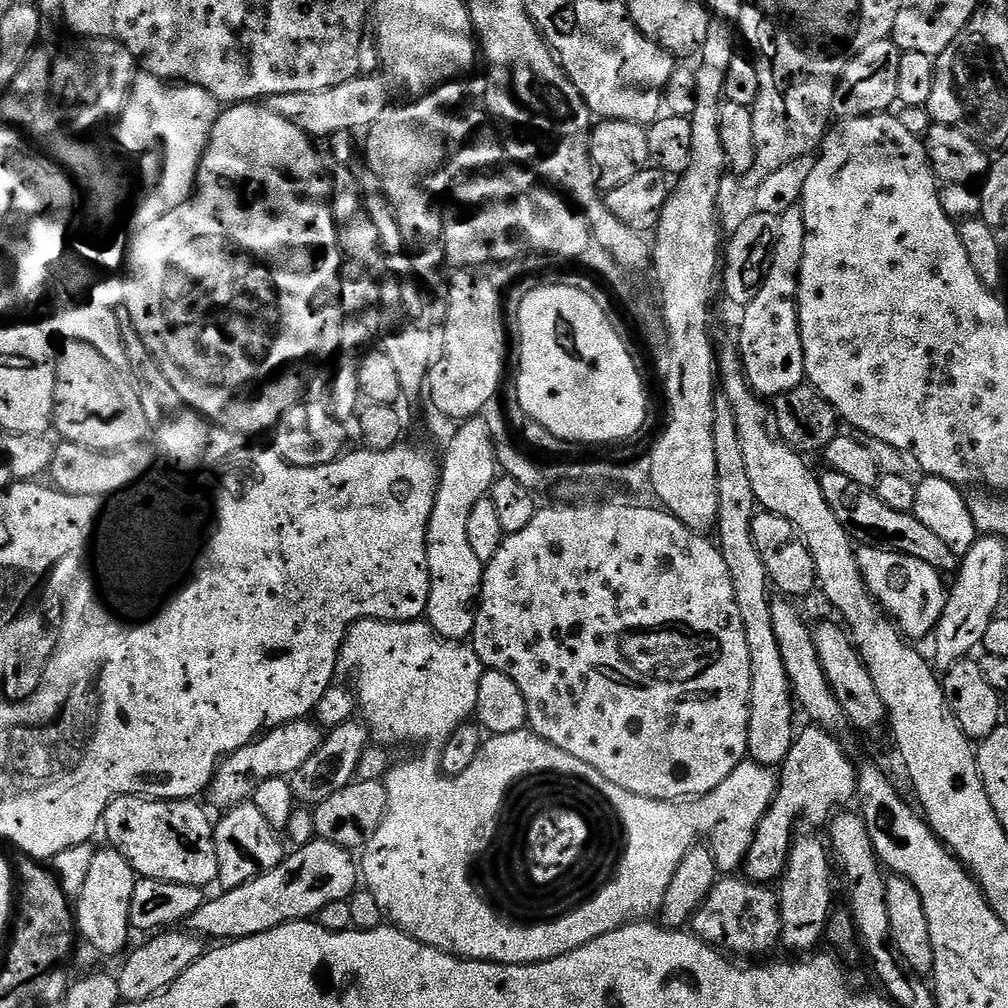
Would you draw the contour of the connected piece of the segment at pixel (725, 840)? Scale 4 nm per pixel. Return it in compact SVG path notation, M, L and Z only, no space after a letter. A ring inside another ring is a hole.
M531 730L492 736L485 739L480 748L478 758L467 770L457 776L446 776L440 771L439 763L432 760L408 760L405 764L392 766L382 783L386 790L388 806L374 838L364 845L358 860L358 868L362 873L362 884L367 892L374 894L378 906L382 906L389 925L395 926L406 935L412 936L439 952L447 952L449 956L459 956L462 960L485 960L491 964L541 964L544 960L553 960L565 956L567 952L586 946L594 938L602 938L602 934L610 934L625 924L647 921L659 913L662 898L666 898L666 886L670 886L670 878L674 878L674 870L678 870L678 862L686 858L690 849L697 847L700 832L712 835L710 847L716 859L716 870L720 874L732 874L743 865L746 854L754 842L754 834L758 830L758 822L771 806L776 796L778 776L771 768L763 768L760 764L745 758L738 767L710 794L687 800L655 800L642 798L642 794L630 794L630 790L622 790L622 786L614 786L594 766L586 766L586 762L578 762L574 754L566 754L566 750L558 750L550 742L546 742Z

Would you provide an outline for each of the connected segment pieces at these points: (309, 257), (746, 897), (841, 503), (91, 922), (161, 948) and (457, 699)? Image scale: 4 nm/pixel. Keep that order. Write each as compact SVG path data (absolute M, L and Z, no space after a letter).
M245 102L225 107L219 113L208 139L208 149L200 163L196 175L196 187L192 196L178 210L170 210L158 222L150 226L136 228L128 246L126 261L126 302L130 318L142 334L142 342L150 350L152 357L160 363L160 368L170 378L174 390L194 412L207 416L214 424L245 437L255 432L275 429L276 423L286 414L286 410L301 403L304 392L304 376L300 371L311 360L324 360L337 355L340 346L340 269L342 253L336 237L336 219L332 216L332 193L334 185L326 171L326 164L316 153L313 137L307 136L294 122L288 122L282 114L270 110L264 102Z
M720 878L717 879L716 884L710 890L710 894L707 898L701 902L700 909L692 916L692 922L690 925L691 931L694 933L696 939L703 940L706 944L711 944L713 948L717 950L723 950L725 953L733 954L737 952L740 956L752 956L755 952L772 952L775 948L778 948L780 944L780 897L775 891L771 892L771 887L763 884L755 883L747 878L739 878L740 880L732 880L736 878Z
M824 470L819 473L819 478L822 494L830 505L830 510L834 510L834 518L838 518L838 522L842 522L844 529L857 541L864 540L860 542L871 542L887 548L889 552L901 552L910 558L918 558L918 562L926 562L926 566L941 574L957 571L957 552L950 550L950 546L938 538L938 534L931 532L927 526L922 526L916 515L886 506L886 502L882 502L882 498L878 498L873 489L858 486L858 482L850 482L846 474Z
M111 846L97 851L90 862L90 874L86 874L86 886L82 886L80 895L75 897L76 916L74 924L84 935L84 940L96 952L104 956L116 956L129 947L128 932L132 928L130 922L130 898L134 898L134 886L138 877L136 871Z
M164 930L147 940L150 941L141 948L127 953L128 961L121 966L116 976L120 999L129 1005L149 1000L170 987L183 972L194 966L194 962L202 959L206 951L205 941L187 930Z
M359 620L340 647L341 673L349 672L356 679L356 703L371 735L385 745L420 744L431 736L446 738L460 723L476 711L478 682L486 671L471 643L444 640L432 630L431 624L418 620Z

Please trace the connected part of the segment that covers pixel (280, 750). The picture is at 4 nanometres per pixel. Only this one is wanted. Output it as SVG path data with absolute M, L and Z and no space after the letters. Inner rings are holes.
M312 718L280 724L220 761L216 776L208 786L206 799L214 807L220 808L219 810L237 808L240 804L249 803L262 782L270 778L291 778L298 770L302 770L302 765L314 754L318 754L325 735L325 729Z

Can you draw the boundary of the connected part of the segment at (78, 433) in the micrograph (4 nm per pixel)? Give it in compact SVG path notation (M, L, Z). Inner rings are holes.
M70 340L59 345L52 418L55 431L60 431L64 440L95 452L142 444L150 436L135 383L121 369L110 366L94 346L86 346L86 342Z

